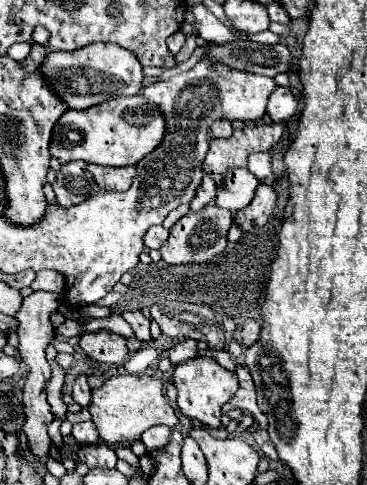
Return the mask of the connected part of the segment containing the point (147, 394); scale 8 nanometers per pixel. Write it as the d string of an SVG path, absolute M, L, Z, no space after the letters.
M123 374L113 376L107 382L103 382L101 388L93 390L89 412L93 416L93 422L101 434L101 438L109 444L119 446L131 446L135 440L141 438L145 430L157 424L165 424L169 428L177 426L179 416L165 398L165 386L155 376L135 376L135 374Z

